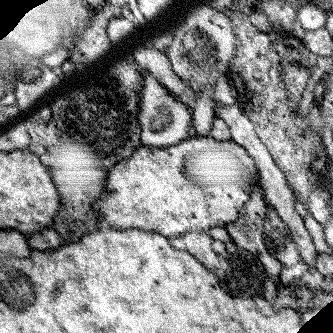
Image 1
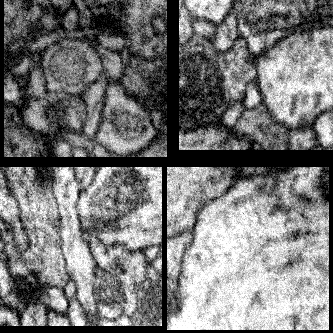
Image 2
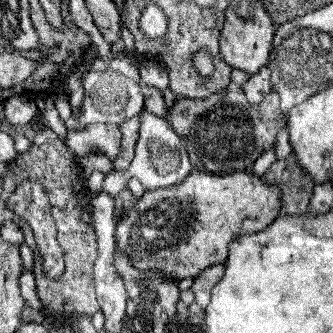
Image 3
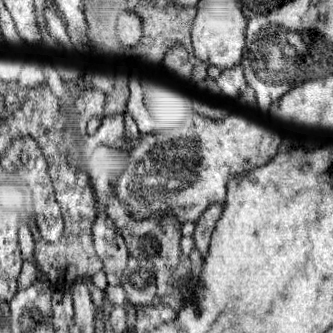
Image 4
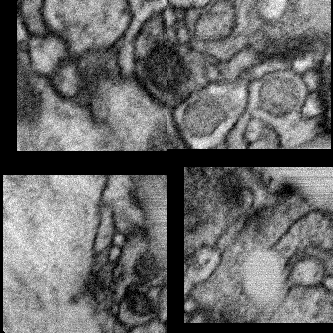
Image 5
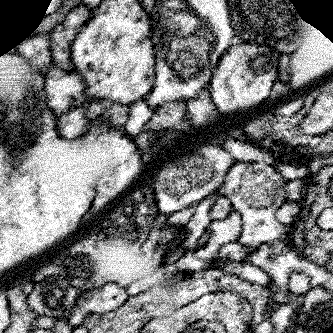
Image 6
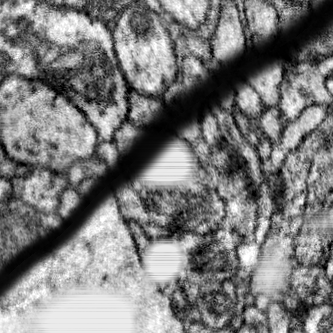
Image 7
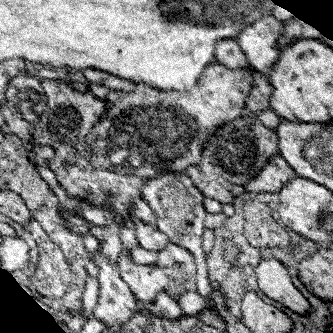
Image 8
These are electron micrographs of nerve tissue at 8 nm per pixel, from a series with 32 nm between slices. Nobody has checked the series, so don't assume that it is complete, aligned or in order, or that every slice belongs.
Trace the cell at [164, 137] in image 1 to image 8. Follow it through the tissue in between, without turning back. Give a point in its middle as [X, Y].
[178, 207]

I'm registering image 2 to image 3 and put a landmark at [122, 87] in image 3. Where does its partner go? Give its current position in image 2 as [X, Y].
[80, 56]

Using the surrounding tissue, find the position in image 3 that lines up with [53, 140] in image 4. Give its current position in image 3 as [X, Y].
[59, 183]

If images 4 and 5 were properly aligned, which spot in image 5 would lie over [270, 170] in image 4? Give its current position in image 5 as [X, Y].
[86, 129]

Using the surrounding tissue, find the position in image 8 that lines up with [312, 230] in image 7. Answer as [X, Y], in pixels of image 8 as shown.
[20, 219]

